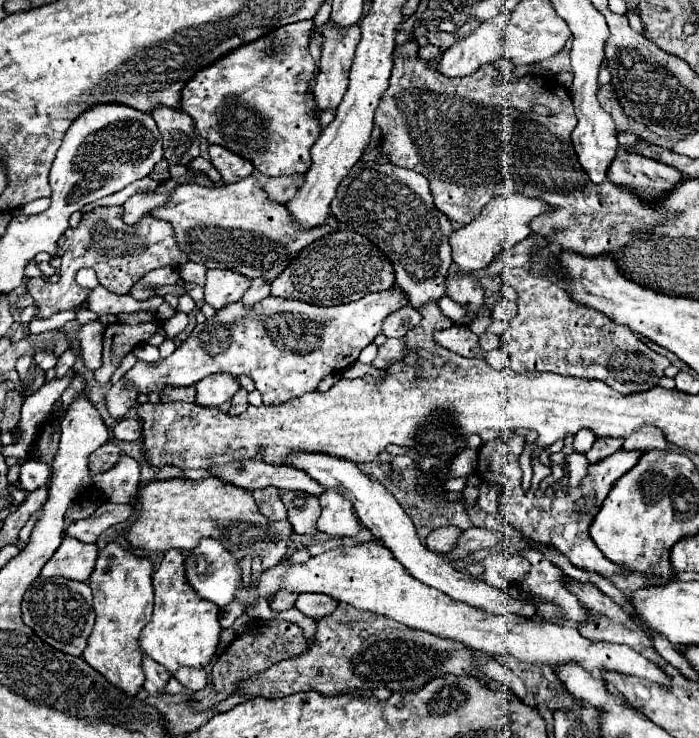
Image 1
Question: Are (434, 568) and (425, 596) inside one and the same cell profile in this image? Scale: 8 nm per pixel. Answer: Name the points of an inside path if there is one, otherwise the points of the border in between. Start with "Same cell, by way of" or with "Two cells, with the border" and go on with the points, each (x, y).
Two cells, with the border (396, 559), (413, 577), (422, 581), (425, 585), (443, 591), (445, 595), (451, 596), (451, 599), (455, 599), (455, 601), (465, 603)

